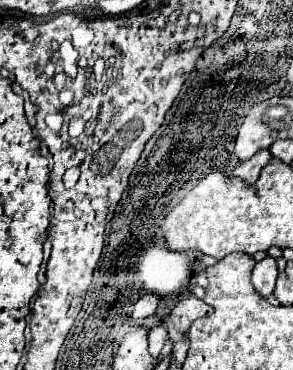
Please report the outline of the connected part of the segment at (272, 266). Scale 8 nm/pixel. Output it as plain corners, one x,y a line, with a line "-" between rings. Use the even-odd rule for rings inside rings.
268,256
256,263
251,273
251,281
256,291
267,299
274,291
277,276
276,260

